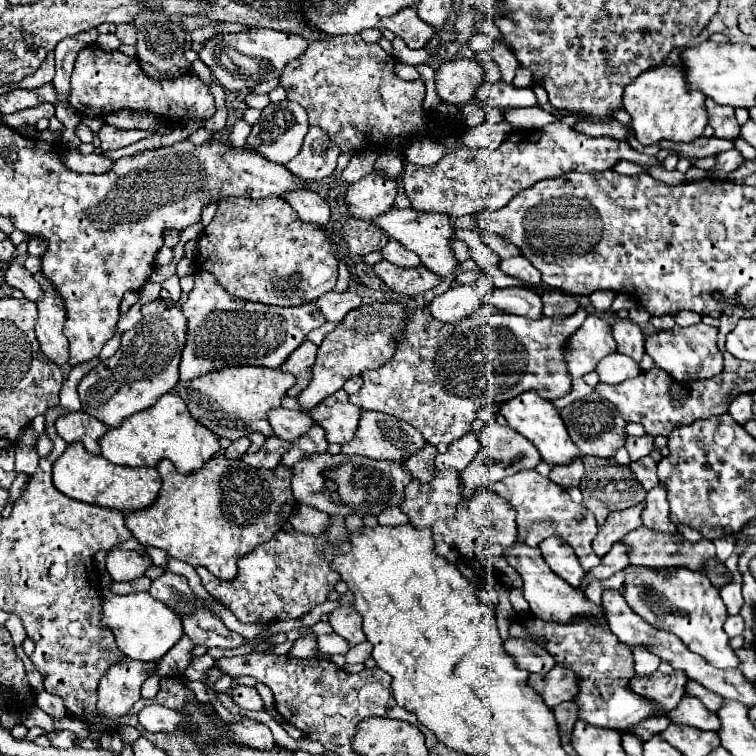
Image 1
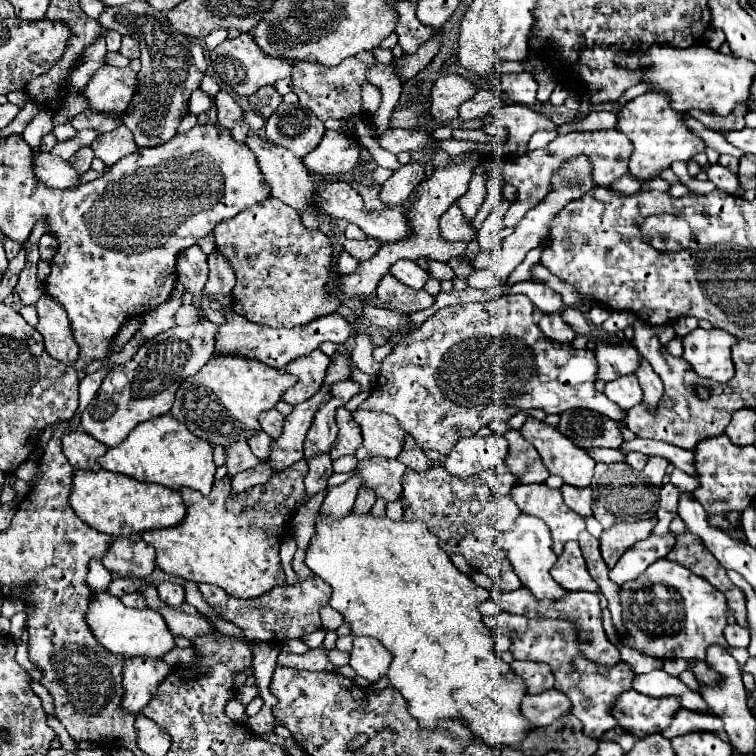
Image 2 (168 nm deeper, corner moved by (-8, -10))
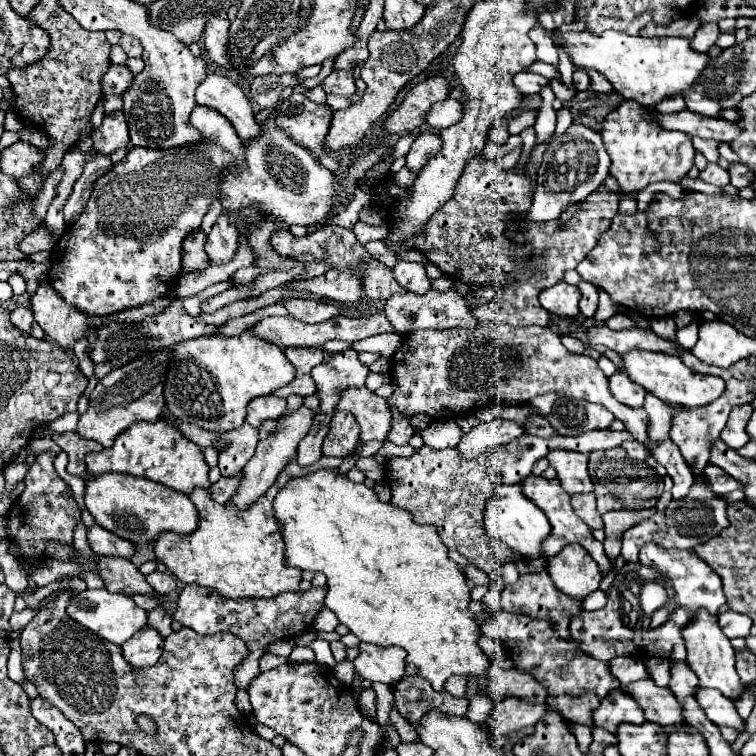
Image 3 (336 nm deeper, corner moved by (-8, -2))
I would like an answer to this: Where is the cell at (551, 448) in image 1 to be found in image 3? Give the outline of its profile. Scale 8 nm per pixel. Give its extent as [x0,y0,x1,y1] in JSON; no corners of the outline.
[548,451,594,495]

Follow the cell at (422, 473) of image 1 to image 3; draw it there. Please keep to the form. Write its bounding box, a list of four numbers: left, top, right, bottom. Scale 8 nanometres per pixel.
[388,407,414,445]

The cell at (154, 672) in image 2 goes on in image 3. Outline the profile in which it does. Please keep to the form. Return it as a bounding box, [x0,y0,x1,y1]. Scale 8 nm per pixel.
[124,627,164,667]

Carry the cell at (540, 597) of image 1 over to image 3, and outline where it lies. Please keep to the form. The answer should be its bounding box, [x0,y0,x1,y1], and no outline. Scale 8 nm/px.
[484,483,550,559]

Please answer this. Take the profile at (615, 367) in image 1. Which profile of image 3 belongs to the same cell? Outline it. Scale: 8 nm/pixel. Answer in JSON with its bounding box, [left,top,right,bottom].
[610,371,646,409]

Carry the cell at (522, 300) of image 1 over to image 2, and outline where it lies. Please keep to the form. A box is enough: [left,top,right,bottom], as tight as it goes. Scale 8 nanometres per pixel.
[538,313,574,343]

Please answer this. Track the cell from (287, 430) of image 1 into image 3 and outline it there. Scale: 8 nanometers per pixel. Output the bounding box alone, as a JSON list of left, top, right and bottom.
[246,395,286,429]

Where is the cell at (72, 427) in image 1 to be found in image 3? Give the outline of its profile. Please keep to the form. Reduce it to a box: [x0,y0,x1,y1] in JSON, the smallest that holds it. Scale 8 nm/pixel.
[52,433,102,477]

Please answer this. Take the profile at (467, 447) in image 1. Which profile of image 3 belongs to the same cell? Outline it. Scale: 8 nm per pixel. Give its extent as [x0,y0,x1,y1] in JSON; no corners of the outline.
[458,417,524,459]

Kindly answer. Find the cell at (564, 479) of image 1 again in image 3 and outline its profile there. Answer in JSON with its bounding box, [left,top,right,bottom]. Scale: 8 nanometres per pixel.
[572,493,602,529]

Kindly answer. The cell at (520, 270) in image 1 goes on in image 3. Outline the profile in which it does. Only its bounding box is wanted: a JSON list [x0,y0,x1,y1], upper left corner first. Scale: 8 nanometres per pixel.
[540,281,582,319]

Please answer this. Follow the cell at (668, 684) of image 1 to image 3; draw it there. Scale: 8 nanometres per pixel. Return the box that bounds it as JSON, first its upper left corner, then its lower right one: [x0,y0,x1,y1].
[592,689,646,733]

